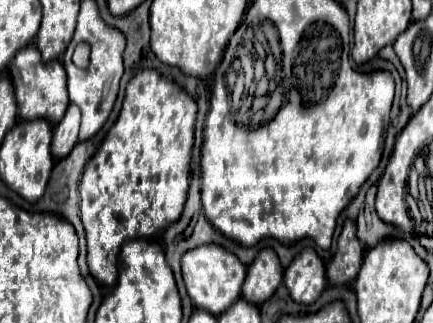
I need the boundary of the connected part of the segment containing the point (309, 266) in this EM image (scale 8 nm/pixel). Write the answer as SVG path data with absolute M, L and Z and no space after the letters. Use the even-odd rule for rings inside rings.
M305 248L285 270L285 286L295 302L313 304L327 284L325 264L313 248Z

